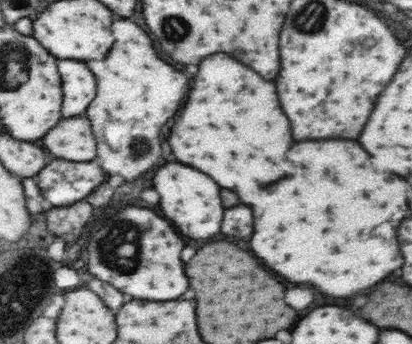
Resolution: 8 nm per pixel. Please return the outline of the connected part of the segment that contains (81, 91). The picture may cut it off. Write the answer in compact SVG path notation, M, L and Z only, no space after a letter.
M75 61L75 69L59 67L65 81L65 119L83 115L97 97L97 77L81 61Z

